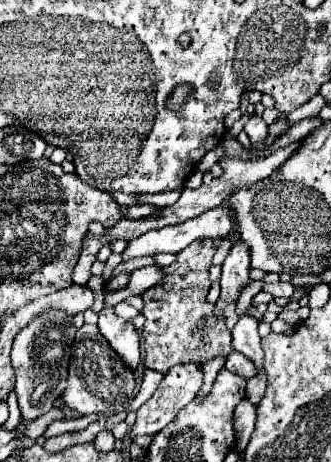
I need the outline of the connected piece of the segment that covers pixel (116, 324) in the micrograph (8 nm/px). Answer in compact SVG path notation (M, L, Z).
M113 308L101 310L97 326L105 340L109 342L109 346L123 360L123 364L135 372L139 364L139 334L135 332L135 328L127 320L115 316Z

